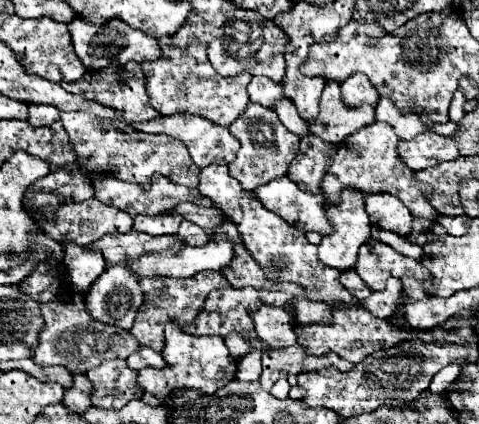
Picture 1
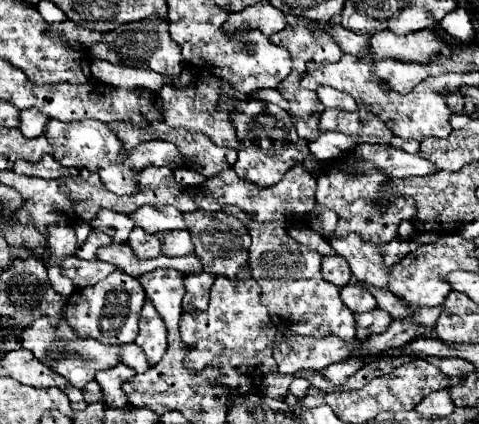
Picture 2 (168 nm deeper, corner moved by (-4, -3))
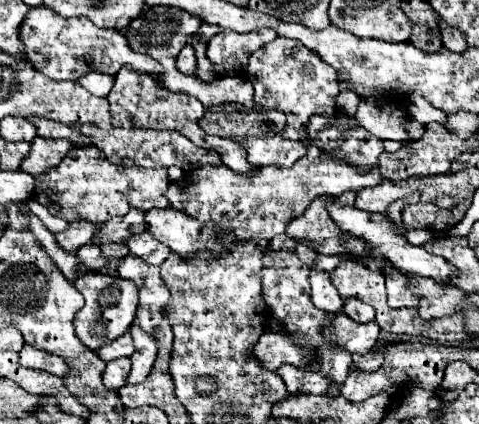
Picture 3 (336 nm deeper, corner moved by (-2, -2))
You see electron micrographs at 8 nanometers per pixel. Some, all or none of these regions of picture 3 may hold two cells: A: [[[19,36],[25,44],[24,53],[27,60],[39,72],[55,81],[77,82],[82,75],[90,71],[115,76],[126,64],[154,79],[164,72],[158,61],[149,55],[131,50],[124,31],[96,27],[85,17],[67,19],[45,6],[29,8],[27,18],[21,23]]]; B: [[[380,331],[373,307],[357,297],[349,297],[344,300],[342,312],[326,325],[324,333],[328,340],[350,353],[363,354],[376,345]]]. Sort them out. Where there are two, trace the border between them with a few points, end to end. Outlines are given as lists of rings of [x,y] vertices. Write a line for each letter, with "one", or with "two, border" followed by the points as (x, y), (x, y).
A: one
B: two, border (342, 312), (362, 323), (370, 320), (375, 321)

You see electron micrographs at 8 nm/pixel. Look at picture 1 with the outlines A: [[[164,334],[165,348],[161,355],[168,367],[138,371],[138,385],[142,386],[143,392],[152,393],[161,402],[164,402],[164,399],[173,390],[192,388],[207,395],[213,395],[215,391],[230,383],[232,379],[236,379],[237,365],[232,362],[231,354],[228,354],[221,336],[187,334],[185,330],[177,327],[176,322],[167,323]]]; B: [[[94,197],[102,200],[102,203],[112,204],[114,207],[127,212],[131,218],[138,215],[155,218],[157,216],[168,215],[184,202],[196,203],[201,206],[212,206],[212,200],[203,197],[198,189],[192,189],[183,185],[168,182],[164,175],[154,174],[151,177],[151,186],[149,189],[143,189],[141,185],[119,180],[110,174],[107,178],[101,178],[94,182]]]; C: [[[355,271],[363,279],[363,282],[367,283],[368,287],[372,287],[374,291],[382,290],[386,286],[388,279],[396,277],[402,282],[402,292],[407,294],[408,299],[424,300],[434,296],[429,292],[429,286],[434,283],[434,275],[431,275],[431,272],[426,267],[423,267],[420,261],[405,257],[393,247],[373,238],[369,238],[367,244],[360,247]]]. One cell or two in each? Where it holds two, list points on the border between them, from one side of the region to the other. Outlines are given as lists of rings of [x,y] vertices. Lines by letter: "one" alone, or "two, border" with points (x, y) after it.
A: one
B: one
C: one

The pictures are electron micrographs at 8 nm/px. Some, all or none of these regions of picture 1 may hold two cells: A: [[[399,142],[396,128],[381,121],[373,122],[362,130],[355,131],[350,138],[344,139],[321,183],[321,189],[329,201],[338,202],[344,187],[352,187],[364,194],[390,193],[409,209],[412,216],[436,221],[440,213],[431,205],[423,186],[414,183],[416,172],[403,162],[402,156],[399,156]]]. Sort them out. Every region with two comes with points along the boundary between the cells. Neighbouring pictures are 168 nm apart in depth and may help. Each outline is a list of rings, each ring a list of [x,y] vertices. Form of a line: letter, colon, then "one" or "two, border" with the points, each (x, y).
A: one

